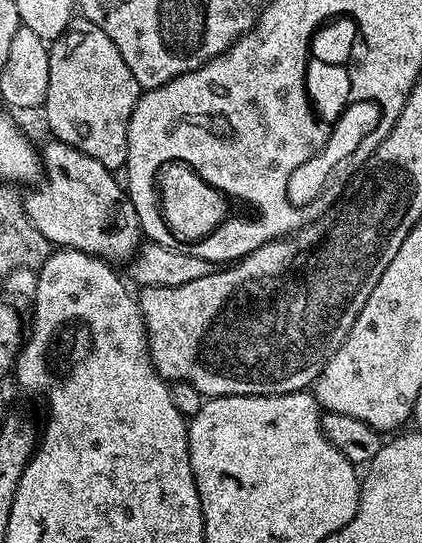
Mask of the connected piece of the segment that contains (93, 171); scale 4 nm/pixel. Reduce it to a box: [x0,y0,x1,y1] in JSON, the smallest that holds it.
[23,141,141,264]

